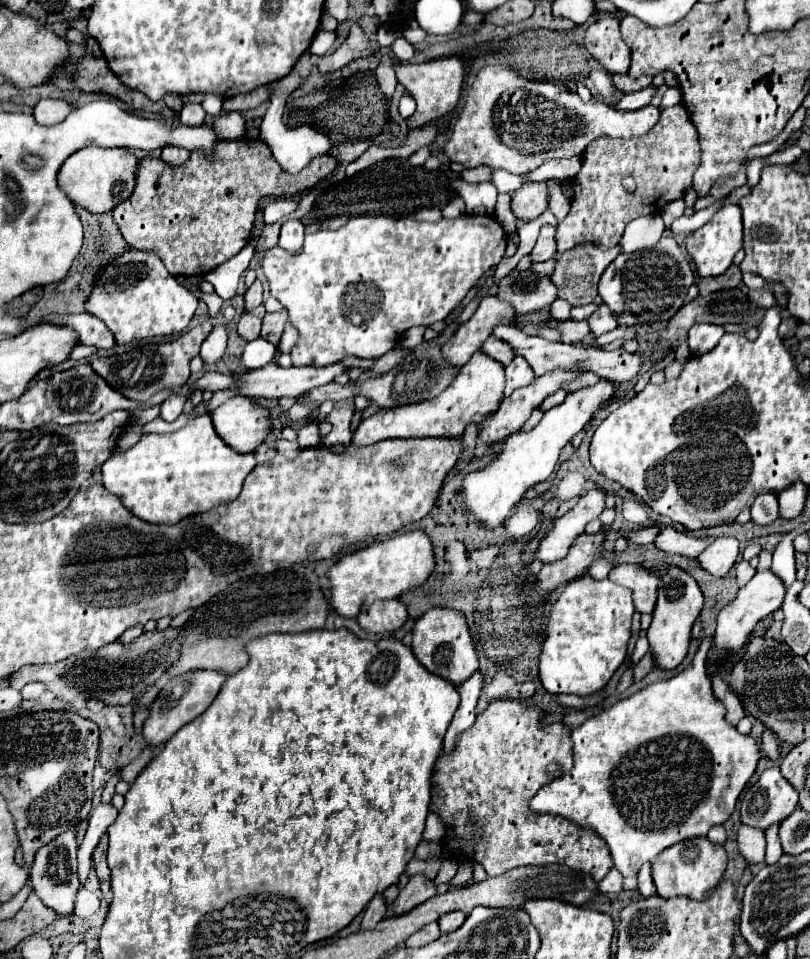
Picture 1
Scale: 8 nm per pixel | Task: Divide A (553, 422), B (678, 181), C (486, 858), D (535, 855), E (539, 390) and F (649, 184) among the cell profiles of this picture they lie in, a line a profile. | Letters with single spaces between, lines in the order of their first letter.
A
B F
C D
E

